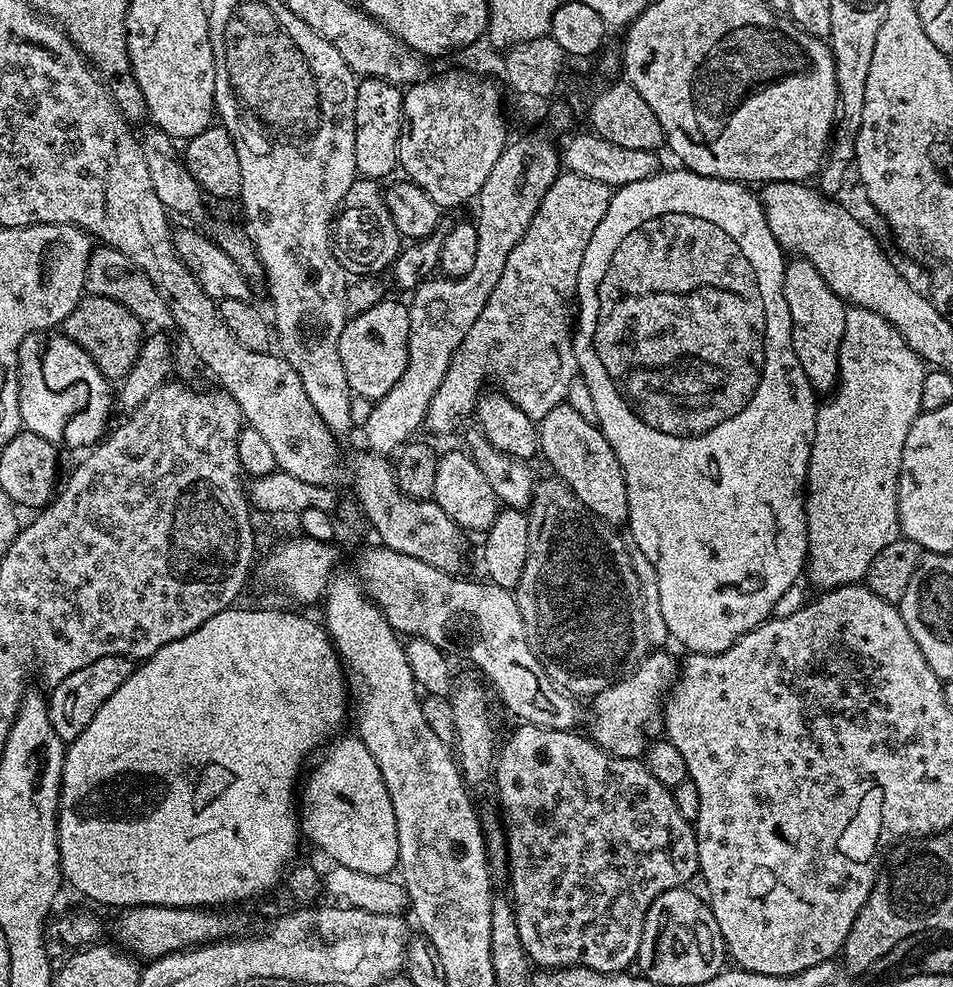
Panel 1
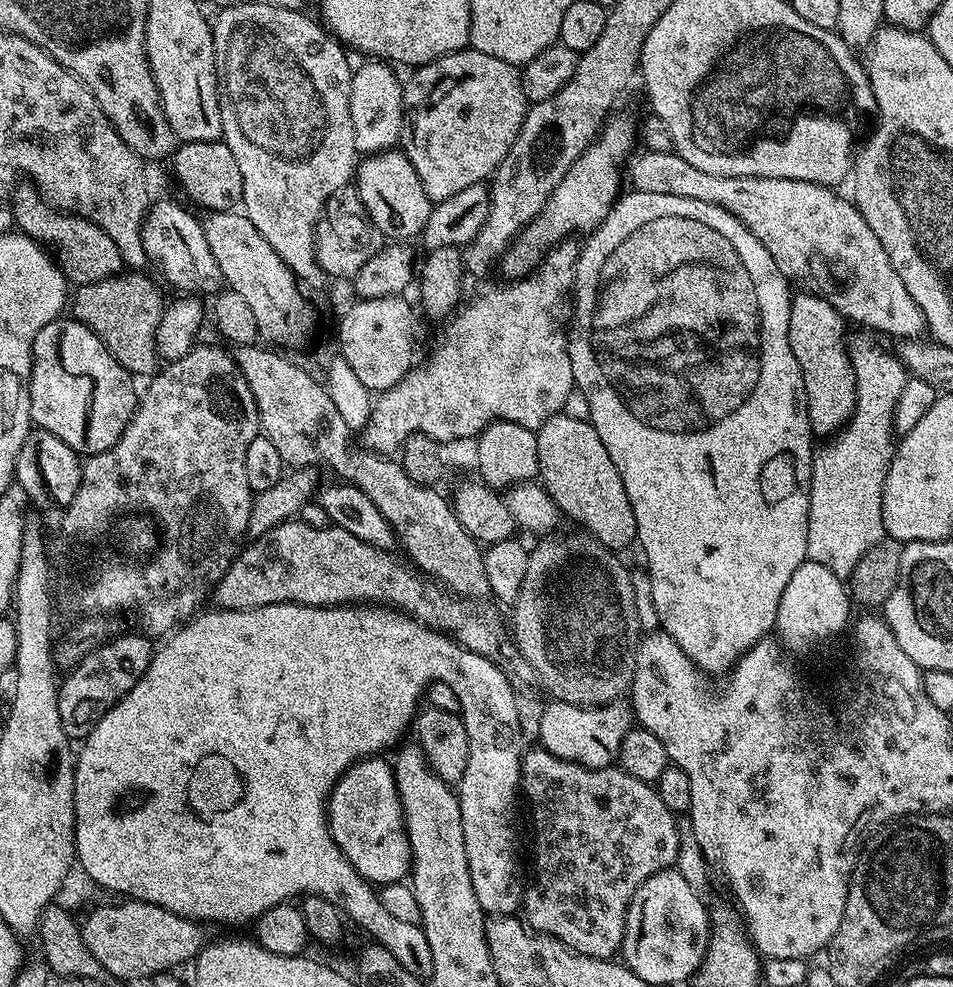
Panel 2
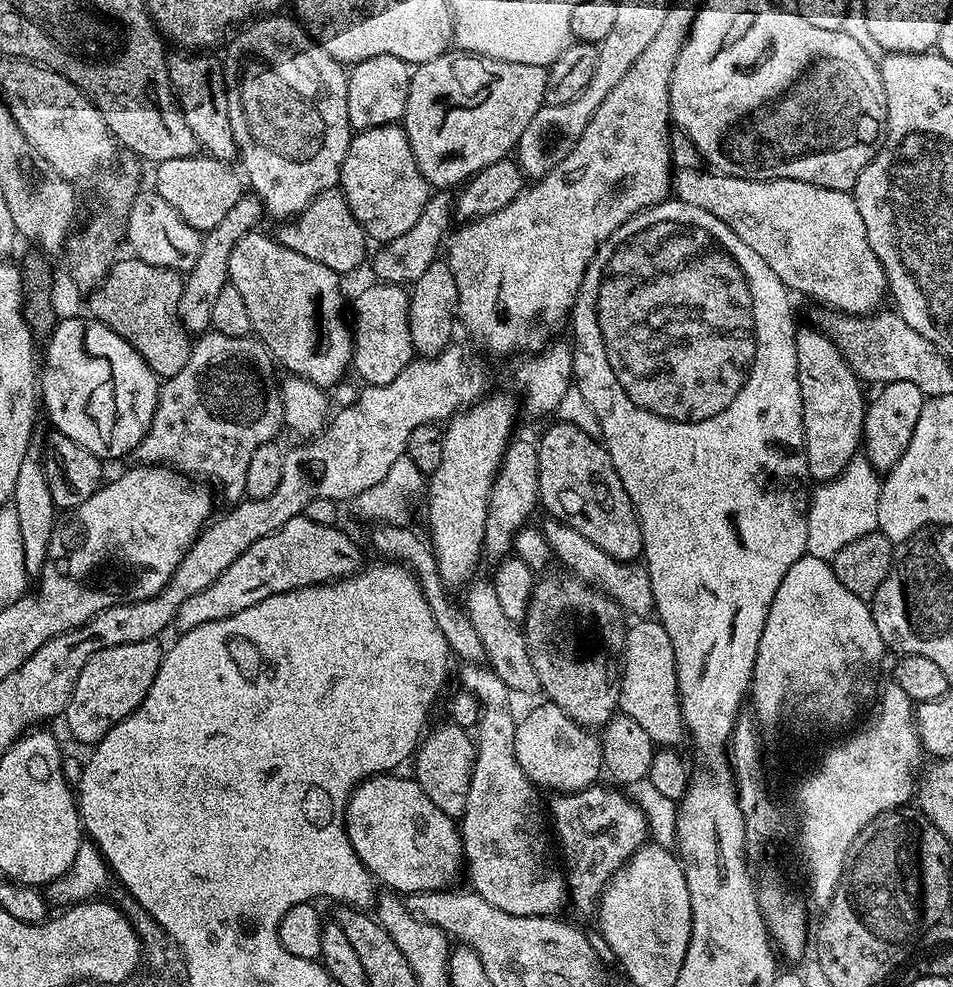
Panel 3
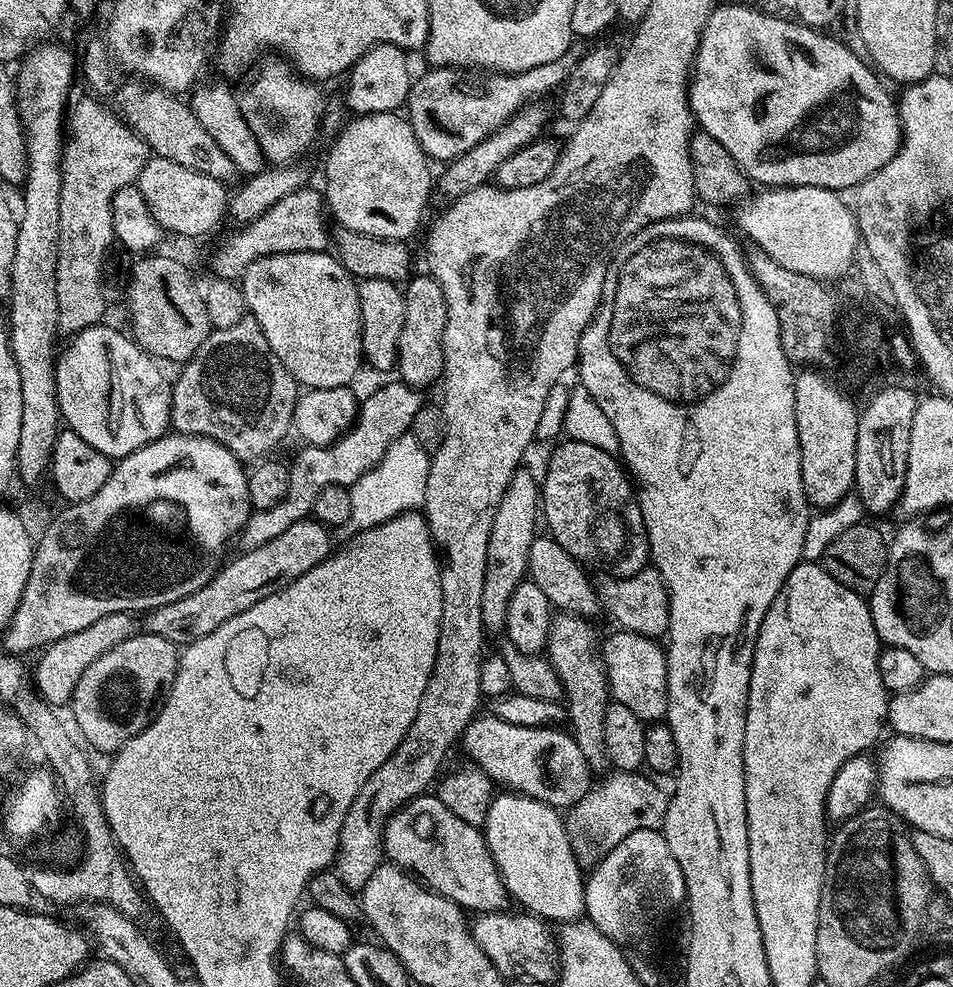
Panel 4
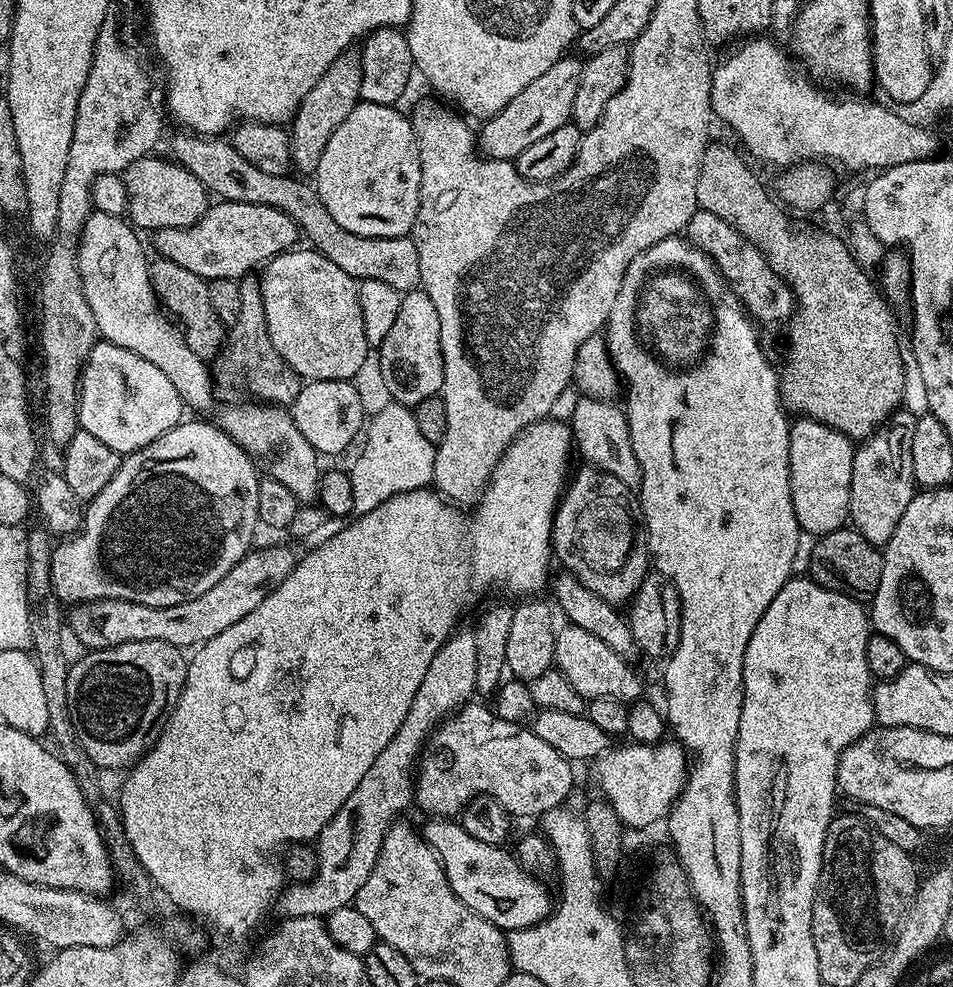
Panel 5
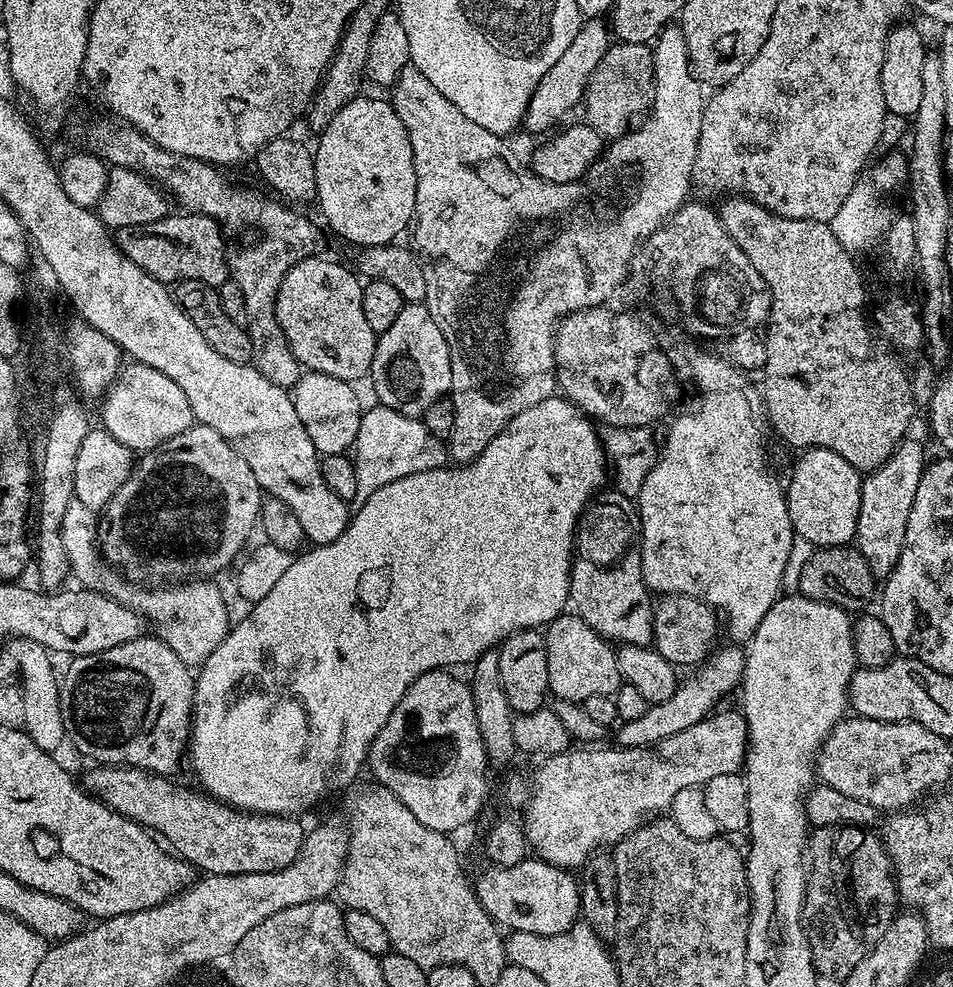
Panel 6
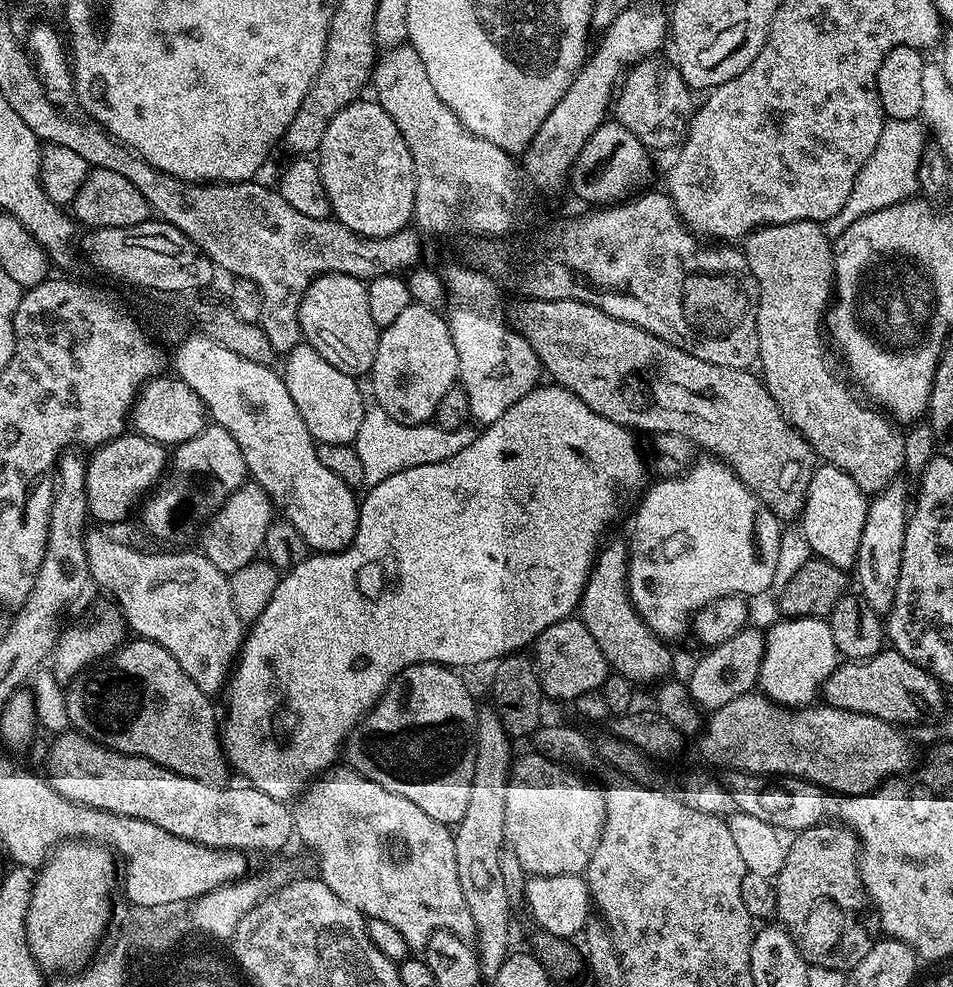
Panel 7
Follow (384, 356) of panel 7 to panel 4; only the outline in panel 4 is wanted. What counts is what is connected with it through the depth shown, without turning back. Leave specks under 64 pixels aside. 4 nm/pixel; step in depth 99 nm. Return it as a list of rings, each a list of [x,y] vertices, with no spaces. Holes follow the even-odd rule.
[[[427,274],[413,275],[403,285],[402,291],[406,302],[406,318],[398,338],[396,368],[400,372],[399,379],[409,388],[424,390],[427,384],[435,380],[437,383],[444,374],[442,334],[446,324],[446,298],[442,294],[442,286],[438,286],[436,279]]]

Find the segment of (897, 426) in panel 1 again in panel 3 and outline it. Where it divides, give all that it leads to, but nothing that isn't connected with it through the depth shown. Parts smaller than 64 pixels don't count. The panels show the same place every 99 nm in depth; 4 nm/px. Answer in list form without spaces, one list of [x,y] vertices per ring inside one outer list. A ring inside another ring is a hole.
[[[857,454],[842,470],[840,476],[833,480],[825,480],[819,485],[820,488],[811,493],[810,503],[808,506],[808,521],[806,522],[806,546],[808,547],[807,555],[814,558],[822,558],[831,561],[832,557],[842,550],[842,546],[850,546],[854,538],[862,538],[866,534],[877,531],[878,529],[878,498],[880,497],[881,477],[878,475],[872,463],[863,455]]]

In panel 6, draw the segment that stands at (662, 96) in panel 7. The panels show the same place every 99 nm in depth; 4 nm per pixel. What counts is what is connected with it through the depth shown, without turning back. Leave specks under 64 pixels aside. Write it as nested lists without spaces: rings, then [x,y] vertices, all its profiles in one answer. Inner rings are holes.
[[[609,43],[606,54],[602,54],[602,62],[598,62],[590,78],[588,91],[584,93],[582,108],[588,111],[586,122],[605,138],[624,135],[633,121],[643,117],[651,108],[655,81],[652,48],[649,45]]]

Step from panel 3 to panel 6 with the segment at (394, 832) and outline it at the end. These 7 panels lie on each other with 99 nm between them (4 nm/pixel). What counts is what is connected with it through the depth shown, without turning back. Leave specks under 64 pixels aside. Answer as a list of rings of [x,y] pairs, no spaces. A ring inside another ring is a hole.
[[[526,858],[509,868],[485,869],[474,880],[476,897],[501,929],[549,936],[570,930],[581,919],[580,886],[571,871],[539,858]]]

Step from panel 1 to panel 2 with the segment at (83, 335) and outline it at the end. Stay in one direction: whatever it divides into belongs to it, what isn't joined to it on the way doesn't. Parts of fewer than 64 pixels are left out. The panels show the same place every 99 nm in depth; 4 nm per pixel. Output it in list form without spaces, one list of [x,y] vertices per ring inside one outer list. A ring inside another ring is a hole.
[[[132,270],[102,282],[81,284],[70,296],[70,312],[72,308],[74,319],[94,330],[106,350],[110,350],[117,362],[136,378],[155,376],[162,364],[156,354],[156,331],[166,307],[166,299],[160,293],[159,286],[144,275],[148,274]]]

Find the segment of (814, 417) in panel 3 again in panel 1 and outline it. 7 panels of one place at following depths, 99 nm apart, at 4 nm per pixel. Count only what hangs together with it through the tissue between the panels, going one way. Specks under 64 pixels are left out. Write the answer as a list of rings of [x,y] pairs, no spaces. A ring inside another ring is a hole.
[[[803,258],[789,259],[784,265],[784,297],[790,310],[794,354],[798,354],[802,370],[806,370],[812,391],[831,393],[840,379],[840,347],[848,308],[840,296],[830,290],[826,278],[822,278],[811,262]]]

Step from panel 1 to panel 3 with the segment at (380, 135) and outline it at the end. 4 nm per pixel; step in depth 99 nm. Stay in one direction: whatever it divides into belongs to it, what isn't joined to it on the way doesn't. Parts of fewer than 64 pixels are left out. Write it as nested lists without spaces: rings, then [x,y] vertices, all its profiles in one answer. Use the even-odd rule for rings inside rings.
[[[378,54],[374,58],[366,58],[351,65],[346,86],[346,114],[353,129],[363,130],[403,121],[411,81],[409,64],[390,54]]]

